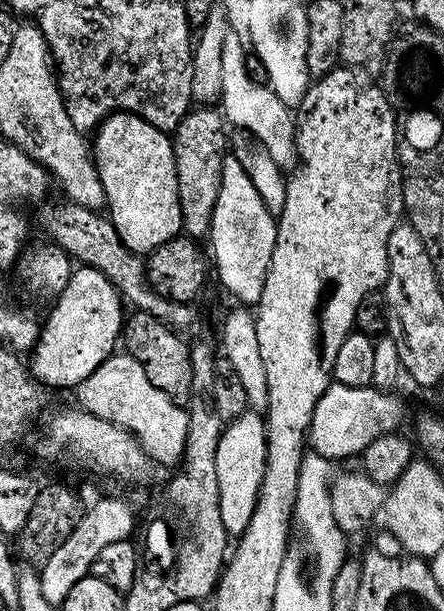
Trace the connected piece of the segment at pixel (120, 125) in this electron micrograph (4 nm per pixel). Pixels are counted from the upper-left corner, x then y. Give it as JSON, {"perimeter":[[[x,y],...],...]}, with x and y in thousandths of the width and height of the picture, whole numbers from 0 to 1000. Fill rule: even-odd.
{"perimeter":[[[273,183],[245,187],[209,221],[207,250],[225,288],[225,301],[234,301],[236,342],[243,345],[243,355],[255,363],[270,393],[288,408],[329,419],[340,409],[360,406],[360,399],[399,390],[412,381],[392,267],[392,236],[376,214],[333,203],[304,187]]]}

